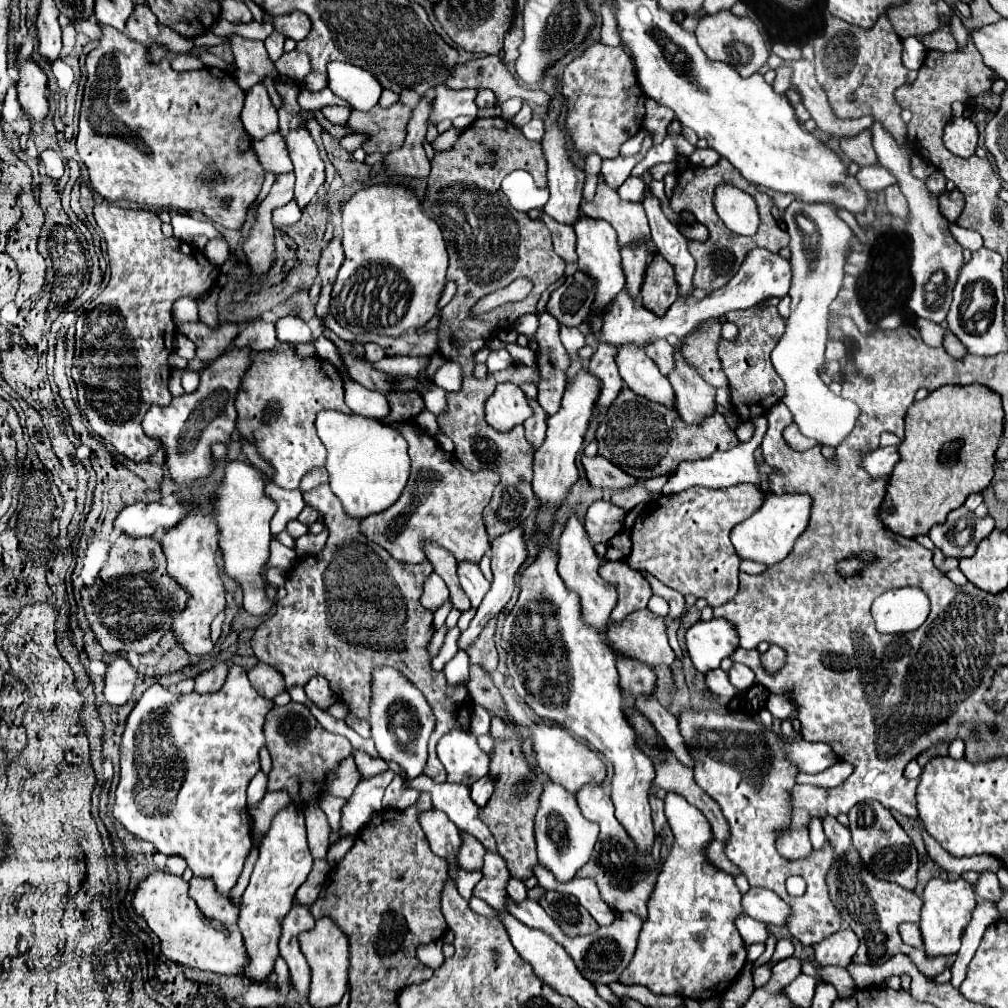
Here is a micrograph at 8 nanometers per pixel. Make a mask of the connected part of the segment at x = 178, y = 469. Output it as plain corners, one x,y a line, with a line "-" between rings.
231,347
225,355
221,355
211,367
201,373
201,385
193,393
185,393
181,397
173,397
167,407
153,405
145,419
143,431
151,439
157,439
165,451
165,461
171,473
171,479
181,487
191,487
193,481
209,477
213,473
213,453
211,445
229,443
235,431
235,393
241,383
241,375
251,365
251,349

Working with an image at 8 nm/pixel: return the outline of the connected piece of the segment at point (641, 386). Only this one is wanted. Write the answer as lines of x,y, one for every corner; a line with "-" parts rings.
635,343
617,345
617,367
629,389
655,403
663,403
673,409
673,389
665,375
647,353

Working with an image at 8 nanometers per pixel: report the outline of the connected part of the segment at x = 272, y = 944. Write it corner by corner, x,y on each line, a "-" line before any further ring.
287,805
273,819
267,835
259,847
259,859
253,867
249,885
241,899
241,913
237,919
239,931
245,939
247,959
245,973
241,975
249,983
267,983
275,975
275,961
281,957
279,939
281,939
281,919
291,911
295,891
305,883
313,859
307,847
305,837
305,817
297,805

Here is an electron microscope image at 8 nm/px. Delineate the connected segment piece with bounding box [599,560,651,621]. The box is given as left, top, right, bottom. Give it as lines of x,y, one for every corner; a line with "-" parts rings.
608,561
600,567
599,574
619,591
619,601
611,613
611,619
623,621
627,613
647,607
651,597
649,583
639,571
633,571
626,561

